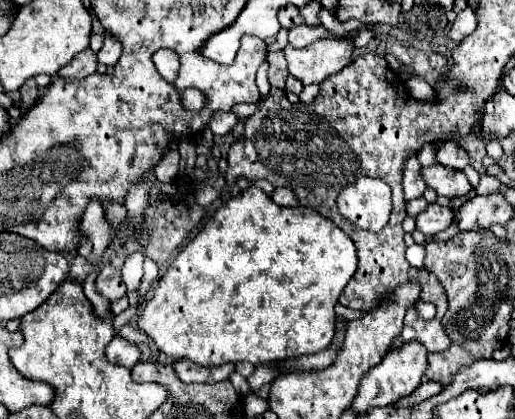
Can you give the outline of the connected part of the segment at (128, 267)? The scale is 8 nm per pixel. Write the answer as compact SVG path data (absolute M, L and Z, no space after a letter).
M145 232L141 236L139 250L123 264L123 282L127 284L129 290L137 290L139 284L141 284L141 278L143 278L143 248L145 248L147 238L149 238L149 232Z

